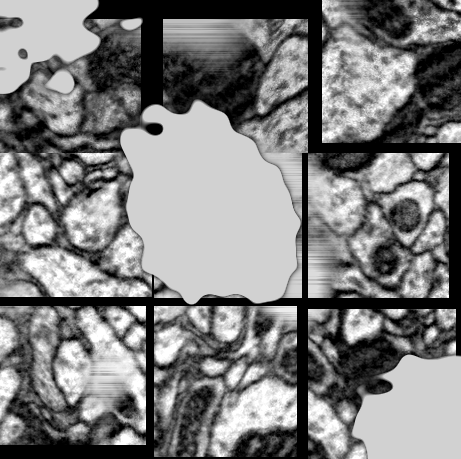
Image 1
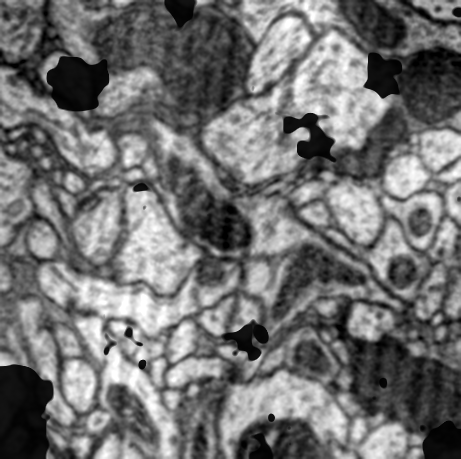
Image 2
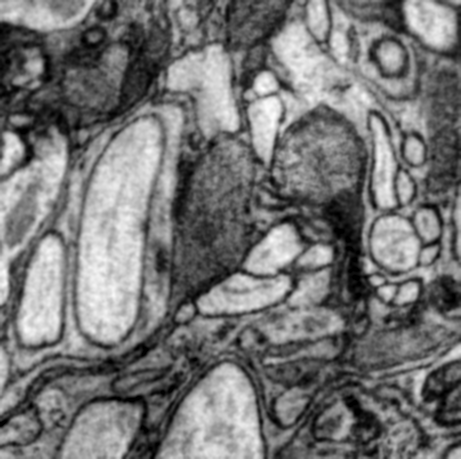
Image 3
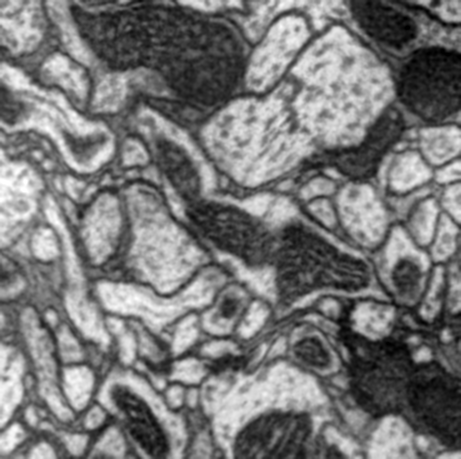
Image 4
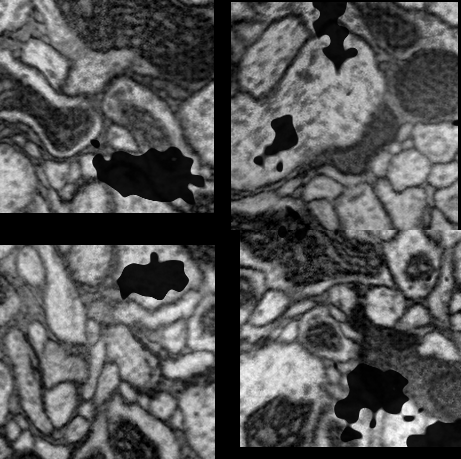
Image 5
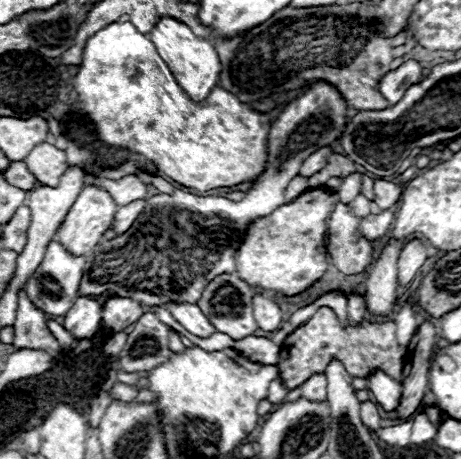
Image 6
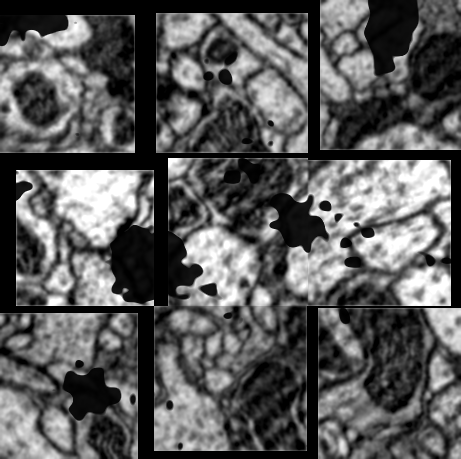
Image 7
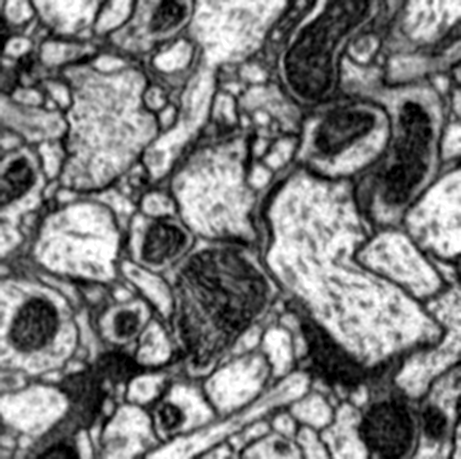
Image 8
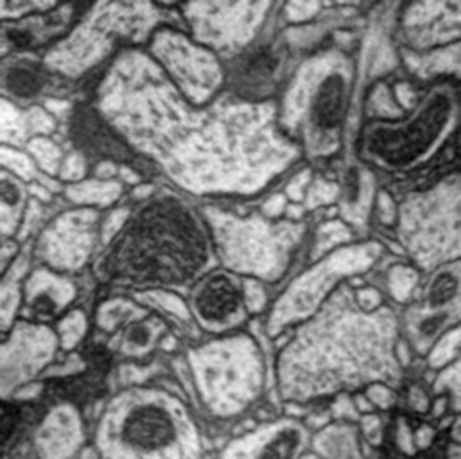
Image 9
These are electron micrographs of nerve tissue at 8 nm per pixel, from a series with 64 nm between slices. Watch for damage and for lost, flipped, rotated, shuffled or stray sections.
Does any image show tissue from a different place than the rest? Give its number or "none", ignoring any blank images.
3

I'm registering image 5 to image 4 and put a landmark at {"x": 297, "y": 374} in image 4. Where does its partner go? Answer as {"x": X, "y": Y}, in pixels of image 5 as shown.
{"x": 306, "y": 362}

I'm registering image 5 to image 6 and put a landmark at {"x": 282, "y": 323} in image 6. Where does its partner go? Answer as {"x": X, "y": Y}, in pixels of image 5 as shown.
{"x": 162, "y": 338}

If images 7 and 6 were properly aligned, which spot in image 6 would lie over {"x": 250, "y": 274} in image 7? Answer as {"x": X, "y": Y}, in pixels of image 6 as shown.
{"x": 266, "y": 212}

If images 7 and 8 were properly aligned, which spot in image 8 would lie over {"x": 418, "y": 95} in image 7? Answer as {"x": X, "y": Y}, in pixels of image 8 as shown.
{"x": 373, "y": 398}

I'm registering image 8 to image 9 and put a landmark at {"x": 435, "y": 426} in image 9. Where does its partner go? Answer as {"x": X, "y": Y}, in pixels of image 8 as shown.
{"x": 24, "y": 34}

